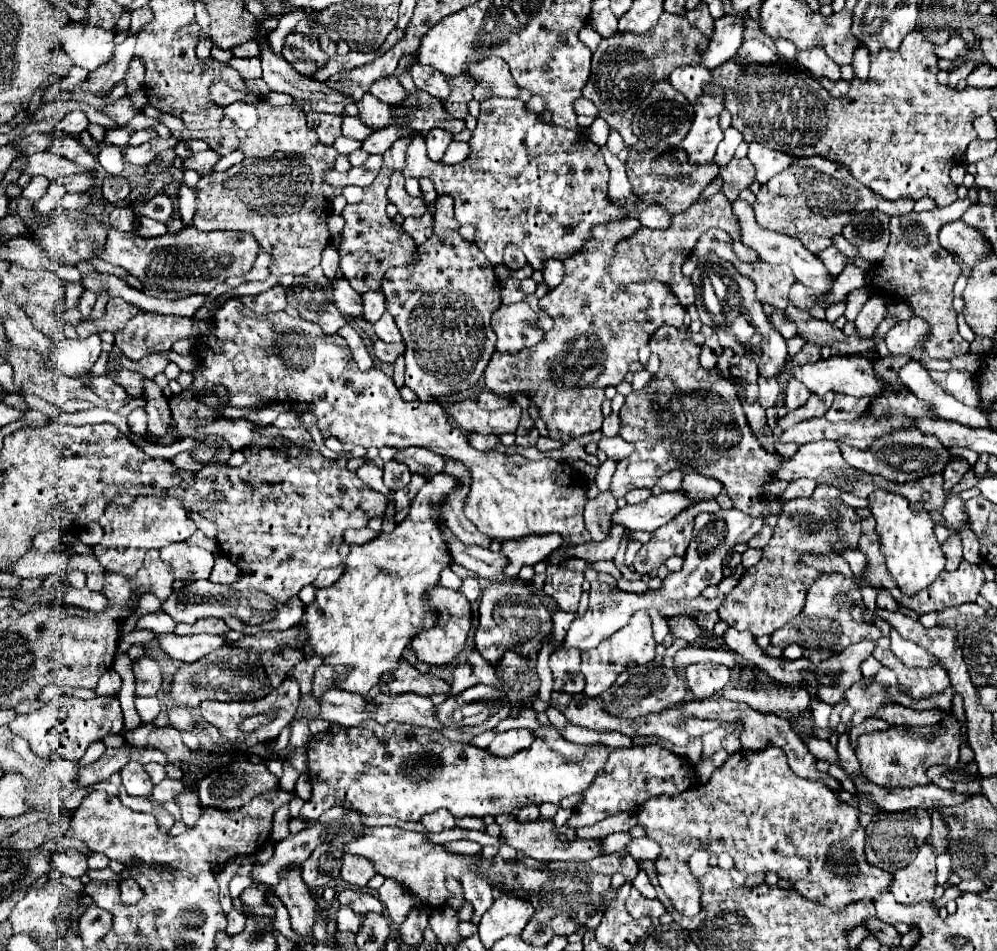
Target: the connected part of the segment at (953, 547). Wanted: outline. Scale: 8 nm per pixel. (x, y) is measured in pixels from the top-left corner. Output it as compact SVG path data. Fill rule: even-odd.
M951 535L943 545L941 545L941 549L943 549L943 553L946 559L945 569L947 571L955 571L957 567L959 567L959 563L961 563L961 539L959 539L959 535Z

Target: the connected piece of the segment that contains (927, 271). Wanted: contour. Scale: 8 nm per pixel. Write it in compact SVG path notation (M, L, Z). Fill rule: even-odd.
M971 187L965 199L957 199L949 207L935 209L933 213L911 213L903 217L891 217L891 243L887 249L887 285L871 281L873 289L881 297L893 297L895 301L907 301L915 309L917 317L923 317L931 325L931 337L925 341L927 355L941 361L951 361L955 355L969 351L969 343L957 331L957 313L953 309L953 285L961 275L959 265L951 253L937 241L937 233L945 223L957 221L963 213L979 201L979 187Z

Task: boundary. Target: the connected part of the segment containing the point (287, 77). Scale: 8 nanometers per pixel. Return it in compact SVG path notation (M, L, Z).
M267 35L259 39L263 45L263 81L269 85L271 91L281 91L289 93L291 97L305 99L305 101L329 101L329 103L353 103L349 97L343 97L335 89L331 89L327 83L299 75L293 65L289 65L283 57L277 57L271 53L271 47L267 43Z

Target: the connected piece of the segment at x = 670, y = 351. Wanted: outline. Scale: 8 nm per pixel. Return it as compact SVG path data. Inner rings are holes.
M663 325L659 327L649 341L649 347L653 353L659 355L661 359L661 367L659 373L653 377L655 385L655 397L649 397L649 409L659 409L659 411L671 411L669 413L649 413L649 415L621 415L621 429L619 435L635 445L635 451L617 463L617 471L613 475L613 483L611 483L611 493L615 497L625 497L631 489L637 487L645 487L651 489L655 487L657 479L673 469L681 469L681 473L699 473L699 475L707 475L707 477L715 477L725 485L727 495L733 499L735 507L751 517L767 517L767 515L779 515L781 507L785 505L783 497L775 497L771 501L763 499L763 487L767 483L771 483L771 475L775 475L775 471L779 469L779 463L783 463L783 457L777 453L767 453L759 441L755 439L755 435L749 429L749 423L745 419L741 401L737 397L735 385L725 379L715 367L703 369L699 363L699 353L701 347L691 343L691 339L683 333L679 333L679 329L671 327L671 325Z

